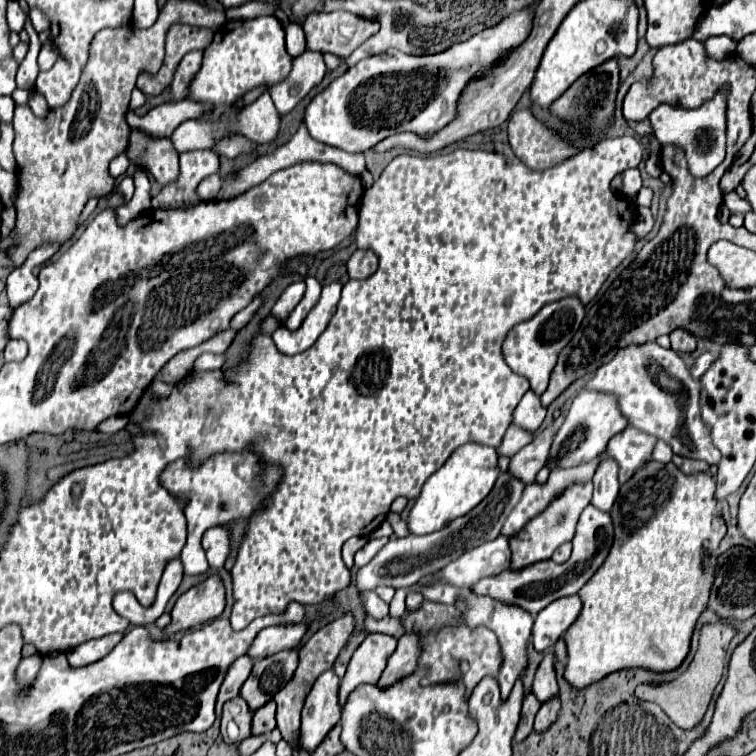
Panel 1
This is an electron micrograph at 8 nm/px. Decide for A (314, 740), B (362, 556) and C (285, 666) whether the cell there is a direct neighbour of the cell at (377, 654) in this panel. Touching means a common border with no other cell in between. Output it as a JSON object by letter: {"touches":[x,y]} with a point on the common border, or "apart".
{"A":{"touches":[338,692]},"B":"apart","C":"apart"}

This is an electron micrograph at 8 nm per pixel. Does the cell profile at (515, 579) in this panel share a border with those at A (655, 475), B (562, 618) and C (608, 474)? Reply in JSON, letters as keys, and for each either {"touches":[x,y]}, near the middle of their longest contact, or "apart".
{"A":{"touches":[606,556]},"B":{"touches":[552,601]},"C":{"touches":[599,508]}}

